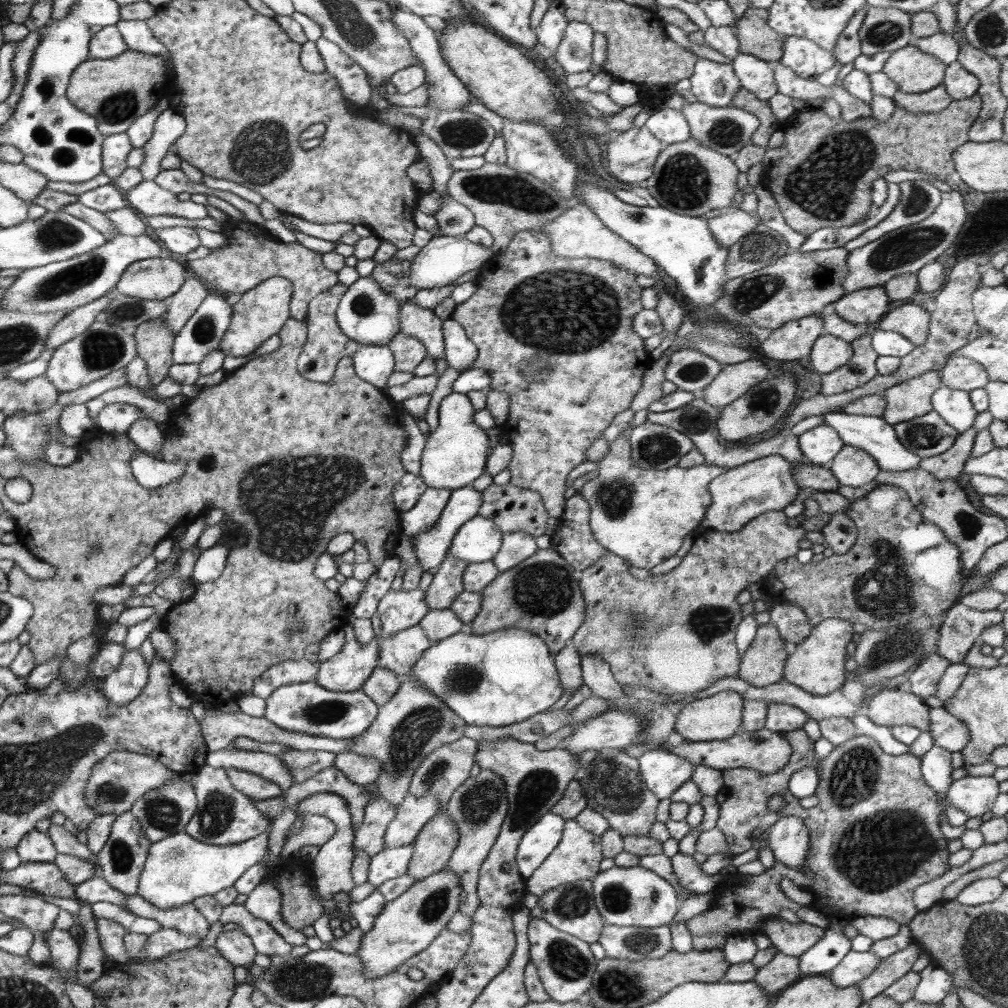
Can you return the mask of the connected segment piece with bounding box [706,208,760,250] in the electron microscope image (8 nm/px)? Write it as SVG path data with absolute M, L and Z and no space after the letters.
M739 208L725 210L721 215L707 219L706 222L710 232L714 234L714 240L726 250L760 224L757 215L747 213Z

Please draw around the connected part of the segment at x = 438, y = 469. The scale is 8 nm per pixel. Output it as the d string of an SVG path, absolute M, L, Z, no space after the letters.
M452 392L442 400L439 408L439 425L428 434L427 442L421 454L420 476L427 487L462 488L471 486L482 473L496 476L506 470L512 459L512 448L508 438L500 432L498 444L488 455L488 434L474 422L476 410L466 394Z

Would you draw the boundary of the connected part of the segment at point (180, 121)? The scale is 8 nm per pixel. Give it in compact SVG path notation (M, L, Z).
M168 108L154 121L154 131L150 135L148 142L144 144L144 163L139 170L146 180L154 180L156 175L162 170L160 162L162 158L171 150L171 146L176 139L184 133L186 129L186 120L178 112Z

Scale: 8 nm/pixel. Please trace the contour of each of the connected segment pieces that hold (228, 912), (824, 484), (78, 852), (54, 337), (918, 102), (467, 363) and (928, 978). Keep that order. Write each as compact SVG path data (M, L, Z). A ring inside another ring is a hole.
M232 903L223 906L219 921L223 925L235 922L238 927L244 929L244 932L250 936L257 953L269 957L272 955L284 957L292 952L292 944L286 942L284 937L280 936L268 922L252 916L242 904Z
M792 464L794 481L800 488L811 488L820 491L836 491L840 488L840 482L834 477L834 473L827 466L807 464Z
M51 824L48 828L47 835L54 842L56 850L60 854L70 854L70 856L78 856L82 860L88 860L92 862L93 868L95 869L95 877L102 876L102 868L98 863L98 857L96 853L92 853L87 844L80 843L78 839L68 831L68 829L60 824Z
M109 294L96 300L94 303L74 308L68 312L52 329L46 337L46 348L54 350L61 344L73 340L83 334L94 322L103 316L104 309L109 307Z
M942 83L921 93L898 91L892 98L894 104L914 113L937 113L944 110L953 98L946 92Z
M454 320L443 322L444 358L458 372L472 368L477 359L477 346L468 339L462 326Z
M933 963L920 971L919 976L920 982L914 989L914 1000L920 1004L939 1004L954 988L950 974Z

